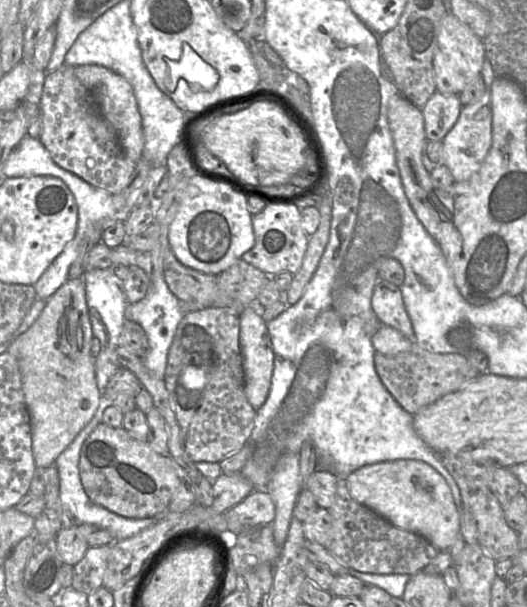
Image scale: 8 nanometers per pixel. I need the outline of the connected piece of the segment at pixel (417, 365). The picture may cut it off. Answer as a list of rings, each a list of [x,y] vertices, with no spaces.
[[[414,344],[406,352],[397,355],[374,356],[376,372],[393,398],[410,414],[416,414],[445,395],[461,389],[480,373],[473,368],[466,355],[455,353],[432,353]]]

